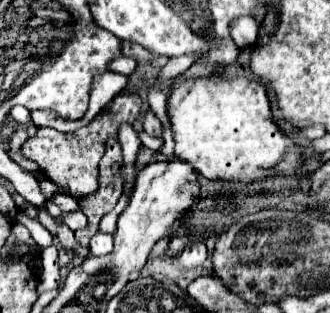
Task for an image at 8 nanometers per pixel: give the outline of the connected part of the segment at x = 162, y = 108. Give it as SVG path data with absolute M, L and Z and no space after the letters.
M154 86L154 88L150 88L150 90L148 90L148 102L150 102L150 108L152 108L152 112L156 114L156 118L162 122L162 128L164 128L166 132L172 132L172 130L170 130L168 112L166 112L168 96L166 96L166 94L162 94L160 90L156 90L156 86Z

